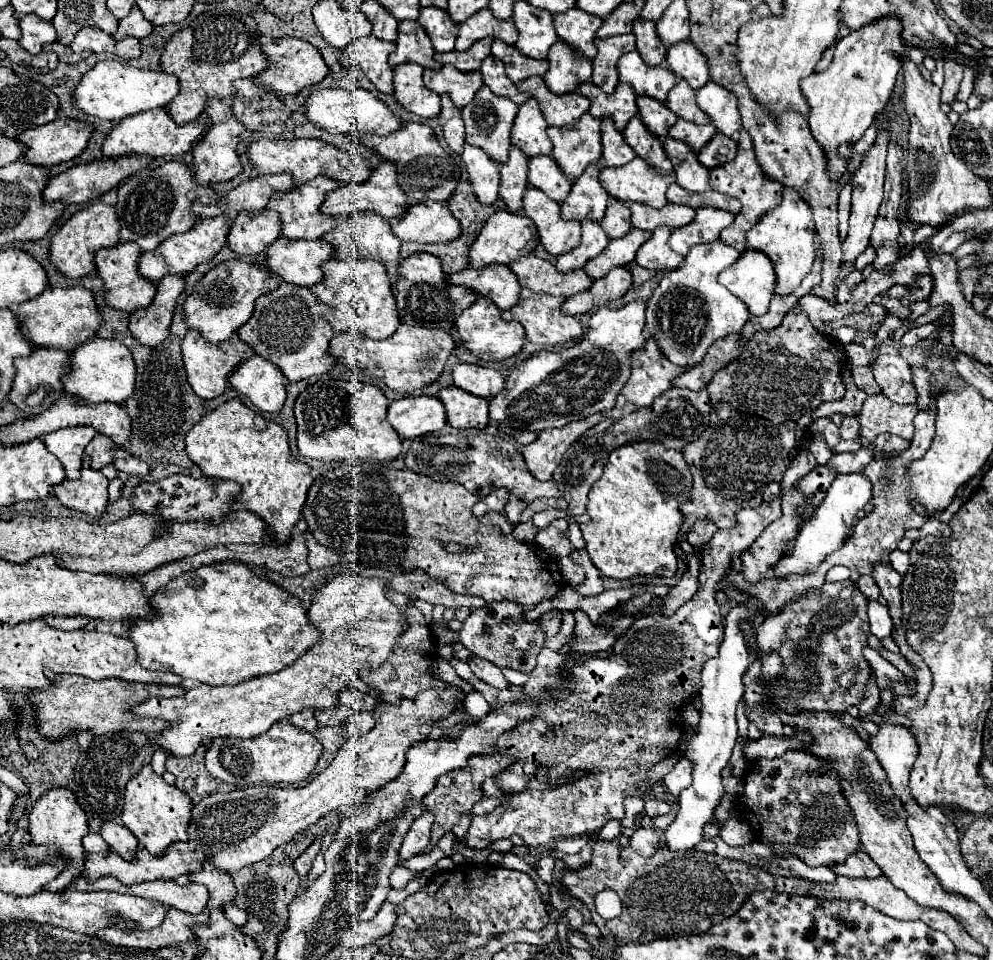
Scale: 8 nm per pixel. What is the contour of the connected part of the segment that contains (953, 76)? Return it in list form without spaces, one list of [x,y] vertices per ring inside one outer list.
[[[946,61],[944,65],[944,85],[942,85],[942,101],[952,103],[954,95],[958,93],[958,87],[962,83],[964,65],[958,65],[958,61]]]

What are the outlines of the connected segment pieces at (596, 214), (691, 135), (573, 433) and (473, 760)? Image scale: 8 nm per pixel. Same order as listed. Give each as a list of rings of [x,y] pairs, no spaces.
[[[602,163],[588,165],[586,171],[574,181],[572,191],[568,193],[566,201],[562,203],[562,217],[564,219],[594,219],[600,221],[604,217],[608,205],[608,193],[602,189],[598,181],[598,173],[602,171]]]
[[[678,119],[672,127],[670,127],[670,137],[672,139],[680,139],[684,143],[688,143],[696,153],[714,137],[716,127],[714,125],[694,125],[690,121],[682,121]]]
[[[594,413],[590,417],[570,423],[566,427],[540,431],[538,439],[522,449],[522,455],[526,459],[530,473],[540,481],[550,479],[554,469],[560,463],[560,457],[566,453],[566,449],[576,439],[580,439],[588,429],[592,429],[596,423],[600,423],[602,419],[604,419],[604,413]]]
[[[498,751],[496,753],[488,753],[488,755],[474,755],[474,757],[470,757],[470,761],[468,761],[468,765],[464,769],[454,769],[454,771],[450,771],[450,773],[446,773],[446,775],[442,775],[438,779],[434,791],[424,797],[426,809],[434,809],[436,811],[436,821],[432,825],[432,841],[430,841],[434,847],[438,843],[438,839],[446,831],[452,831],[452,827],[458,823],[460,815],[468,813],[474,807],[474,803],[482,799],[482,783],[484,783],[484,779],[502,773],[512,763],[514,763],[512,757],[500,755]]]

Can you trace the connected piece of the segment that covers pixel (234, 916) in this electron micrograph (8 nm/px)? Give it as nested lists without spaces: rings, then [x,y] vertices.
[[[226,905],[224,907],[224,913],[226,913],[226,917],[236,925],[236,927],[242,927],[244,923],[246,923],[246,913],[242,913],[242,909],[238,909],[236,905]]]

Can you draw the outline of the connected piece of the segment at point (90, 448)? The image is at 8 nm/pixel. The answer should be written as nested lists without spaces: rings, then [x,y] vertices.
[[[100,433],[90,441],[90,445],[86,445],[86,451],[84,451],[88,457],[90,457],[90,467],[92,469],[102,469],[104,465],[112,463],[116,457],[130,457],[130,453],[120,447],[120,445],[114,445],[114,441],[110,441],[110,437],[102,437]]]

